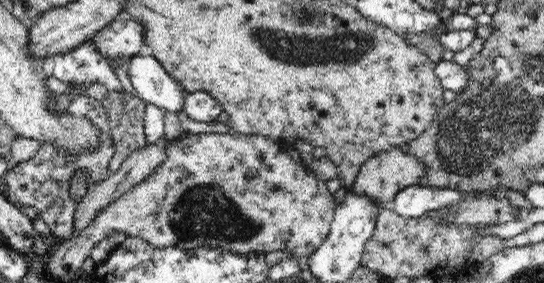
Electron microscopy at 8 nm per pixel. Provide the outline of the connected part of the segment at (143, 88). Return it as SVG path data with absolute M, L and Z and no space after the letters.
M135 55L128 70L134 92L148 104L155 105L165 112L181 114L185 110L188 92L162 62L153 55Z

